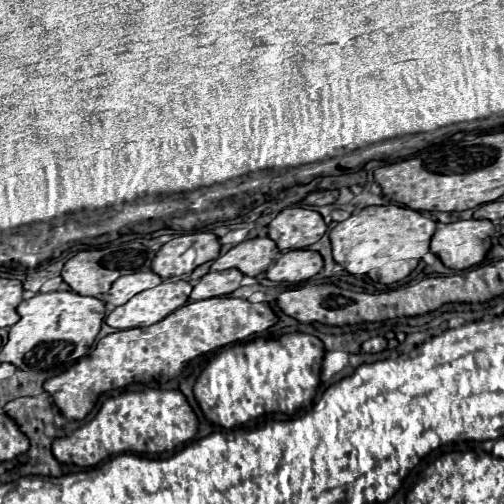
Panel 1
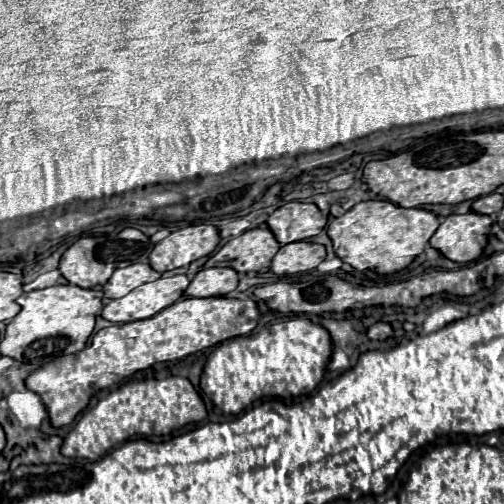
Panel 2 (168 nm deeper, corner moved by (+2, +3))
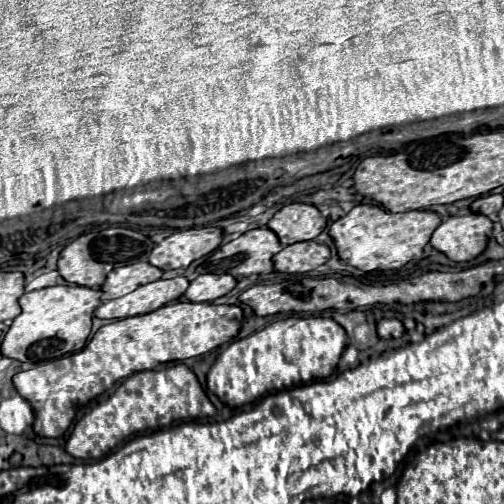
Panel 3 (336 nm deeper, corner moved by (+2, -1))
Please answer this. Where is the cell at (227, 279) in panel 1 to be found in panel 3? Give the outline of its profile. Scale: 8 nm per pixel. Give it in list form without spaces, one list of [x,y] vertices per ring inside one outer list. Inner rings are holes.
[[[205,273],[199,275],[197,279],[191,281],[189,289],[185,291],[185,297],[189,301],[213,301],[217,297],[227,295],[235,287],[235,279],[231,275],[215,275],[215,273]]]

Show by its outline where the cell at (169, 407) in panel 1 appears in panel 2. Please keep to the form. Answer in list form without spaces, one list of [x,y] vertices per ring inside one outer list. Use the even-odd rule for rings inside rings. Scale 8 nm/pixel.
[[[167,377],[158,380],[148,378],[137,380],[132,378],[123,385],[113,389],[105,399],[101,399],[91,411],[87,411],[79,423],[71,429],[61,445],[61,453],[65,457],[79,457],[97,461],[115,445],[129,439],[153,439],[153,437],[169,437],[175,431],[199,423],[207,417],[207,409],[199,393],[193,385],[183,377]]]

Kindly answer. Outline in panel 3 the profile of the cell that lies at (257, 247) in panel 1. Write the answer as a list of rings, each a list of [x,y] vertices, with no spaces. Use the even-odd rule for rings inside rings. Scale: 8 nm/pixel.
[[[257,227],[241,237],[221,245],[203,259],[203,267],[209,273],[229,273],[237,279],[247,275],[271,273],[273,255],[281,251],[277,235],[269,227]]]

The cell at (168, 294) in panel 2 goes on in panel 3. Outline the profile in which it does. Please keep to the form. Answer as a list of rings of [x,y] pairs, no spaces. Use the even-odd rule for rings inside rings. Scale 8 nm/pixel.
[[[181,275],[173,279],[157,279],[153,283],[141,285],[135,291],[107,301],[95,309],[95,317],[99,319],[125,319],[133,315],[151,313],[171,301],[177,301],[189,287],[190,282]]]

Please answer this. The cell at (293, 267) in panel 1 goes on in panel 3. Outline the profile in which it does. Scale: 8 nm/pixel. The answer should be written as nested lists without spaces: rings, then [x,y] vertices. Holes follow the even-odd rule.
[[[311,241],[311,243],[287,245],[273,259],[275,259],[275,269],[281,273],[309,273],[327,263],[329,257],[331,251],[327,245]]]

